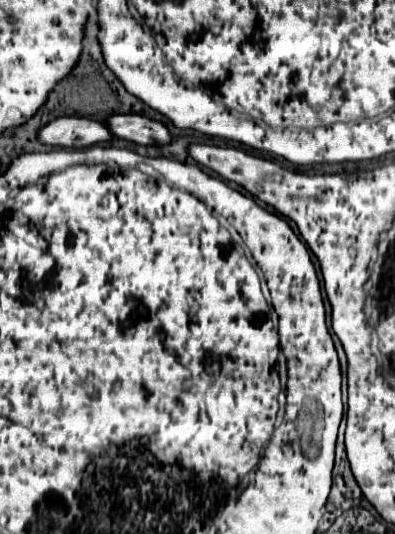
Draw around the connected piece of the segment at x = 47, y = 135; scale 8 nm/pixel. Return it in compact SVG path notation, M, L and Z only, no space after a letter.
M58 117L38 129L40 143L66 149L82 149L110 139L112 135L104 123L86 117Z

